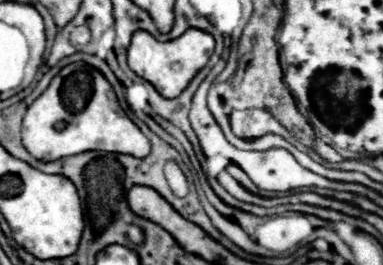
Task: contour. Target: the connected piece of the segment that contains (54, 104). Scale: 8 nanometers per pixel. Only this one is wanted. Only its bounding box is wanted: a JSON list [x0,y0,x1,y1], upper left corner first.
[22,62,152,162]

